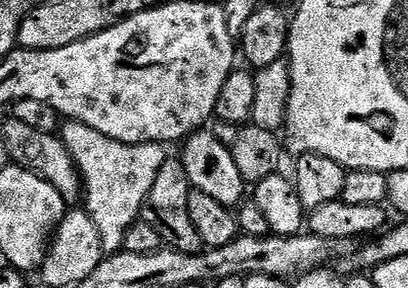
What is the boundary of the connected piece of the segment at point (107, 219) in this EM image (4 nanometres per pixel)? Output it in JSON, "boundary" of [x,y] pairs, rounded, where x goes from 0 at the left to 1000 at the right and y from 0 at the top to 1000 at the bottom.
{"boundary":[[[189,417],[150,427],[142,469],[157,497],[186,583],[196,594],[201,642],[201,722],[240,785],[240,826],[257,878],[282,882],[304,854],[309,799],[328,767],[346,760],[358,674],[368,674],[368,646],[397,590],[397,563],[407,549],[402,500],[311,500],[279,479],[260,479],[260,465],[240,465],[240,451],[221,451]]]}

